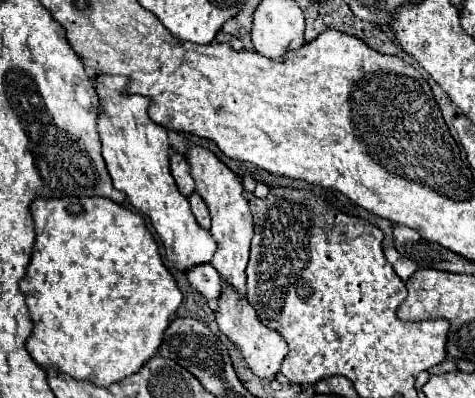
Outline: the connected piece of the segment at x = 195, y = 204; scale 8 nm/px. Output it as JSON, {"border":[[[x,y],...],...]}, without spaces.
{"border":[[[192,193],[188,197],[188,201],[192,205],[192,211],[194,211],[194,217],[196,217],[198,225],[204,227],[204,229],[210,229],[210,215],[208,215],[208,207],[206,207],[204,199],[198,193]]]}

